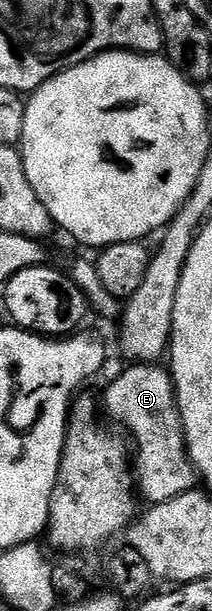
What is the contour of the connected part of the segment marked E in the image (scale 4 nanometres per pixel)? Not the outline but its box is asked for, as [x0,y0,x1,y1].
[103,364,195,504]

